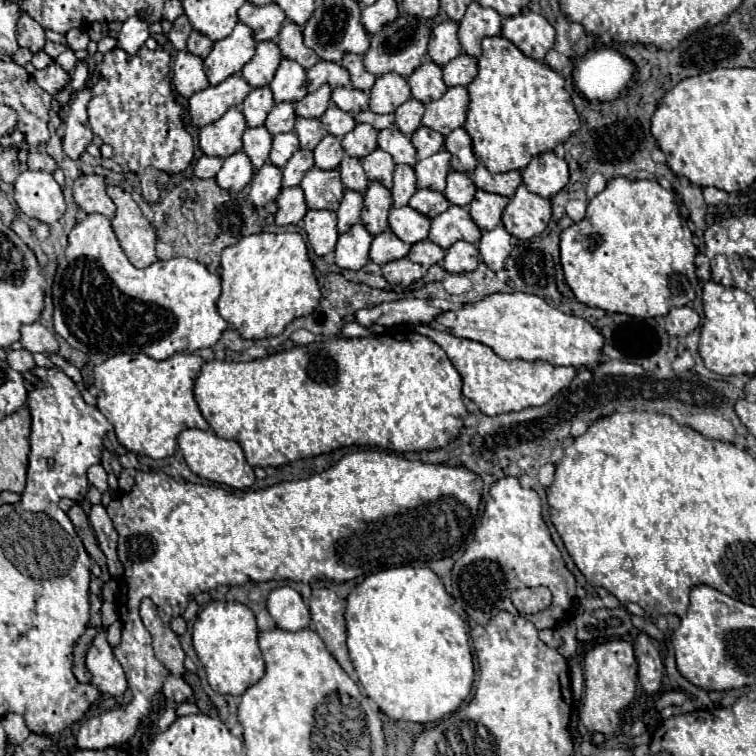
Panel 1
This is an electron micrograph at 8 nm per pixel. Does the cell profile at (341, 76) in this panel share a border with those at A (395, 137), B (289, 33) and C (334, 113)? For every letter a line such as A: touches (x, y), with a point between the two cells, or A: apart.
A: apart
B: touches (312, 65)
C: apart

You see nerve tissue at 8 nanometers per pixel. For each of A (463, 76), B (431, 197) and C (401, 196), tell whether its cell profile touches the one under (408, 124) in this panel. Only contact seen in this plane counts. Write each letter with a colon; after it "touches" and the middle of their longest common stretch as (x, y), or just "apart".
A: apart
B: apart
C: apart

